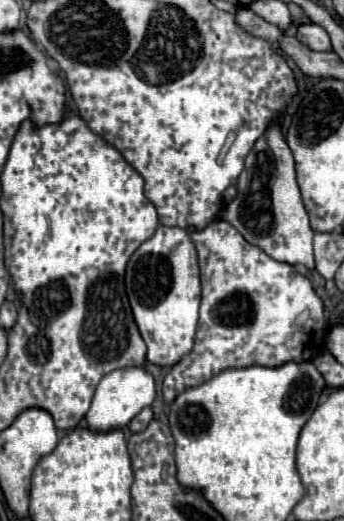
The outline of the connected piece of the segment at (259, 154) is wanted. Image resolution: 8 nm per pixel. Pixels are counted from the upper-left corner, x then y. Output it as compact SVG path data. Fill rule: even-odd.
M279 127L267 129L249 151L245 169L237 179L237 195L223 207L221 217L231 223L251 245L261 247L273 259L291 265L301 263L305 267L315 267L311 249L315 231L311 229L307 211L301 203L293 155Z

